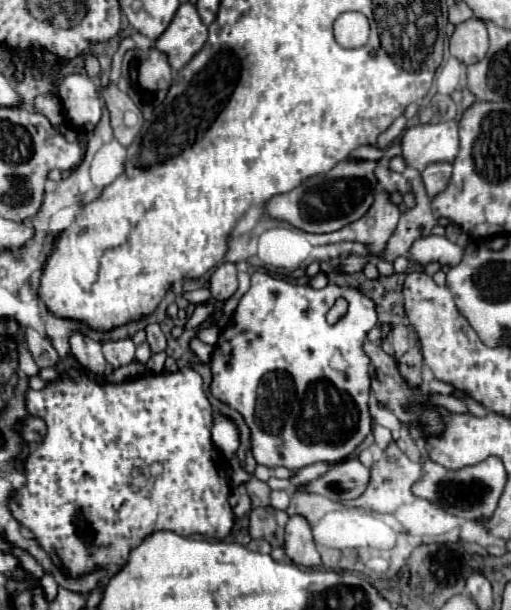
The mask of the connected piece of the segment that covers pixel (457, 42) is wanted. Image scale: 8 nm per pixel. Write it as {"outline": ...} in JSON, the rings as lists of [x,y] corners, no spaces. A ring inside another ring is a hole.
{"outline":[[[468,19],[456,25],[450,37],[450,55],[466,65],[482,61],[488,51],[488,29],[482,19]]]}

